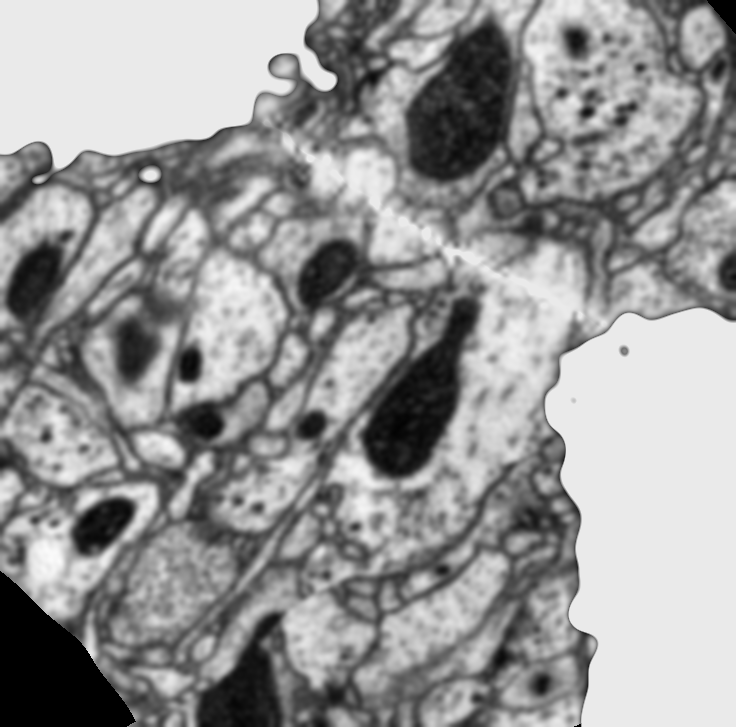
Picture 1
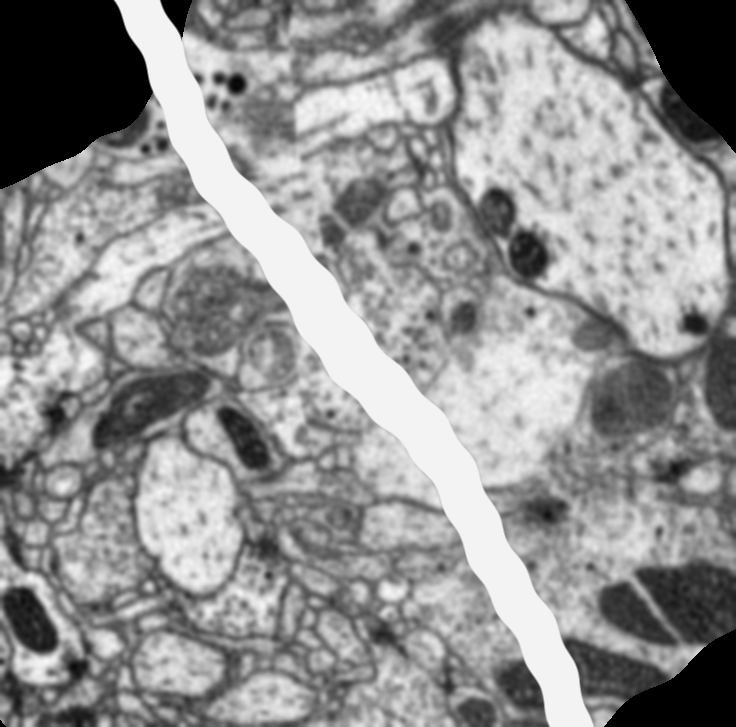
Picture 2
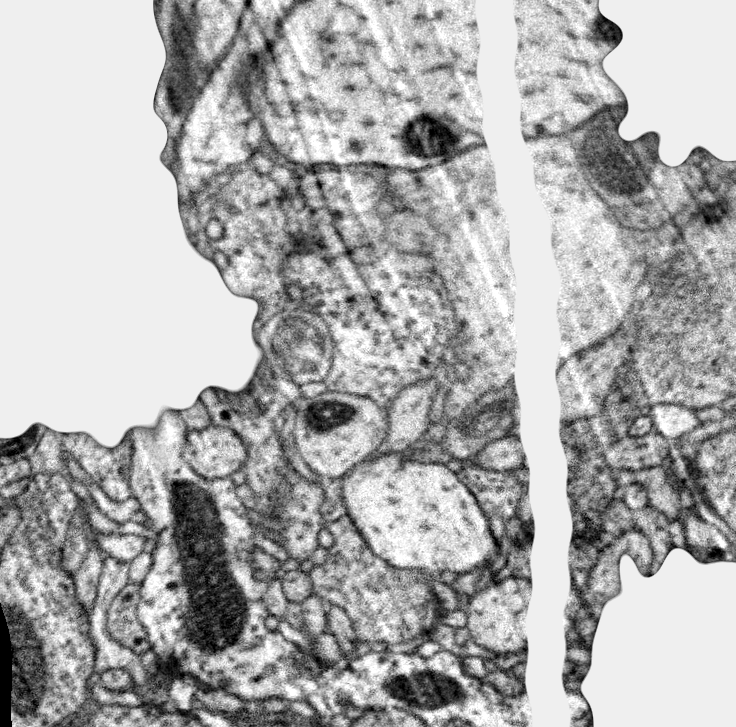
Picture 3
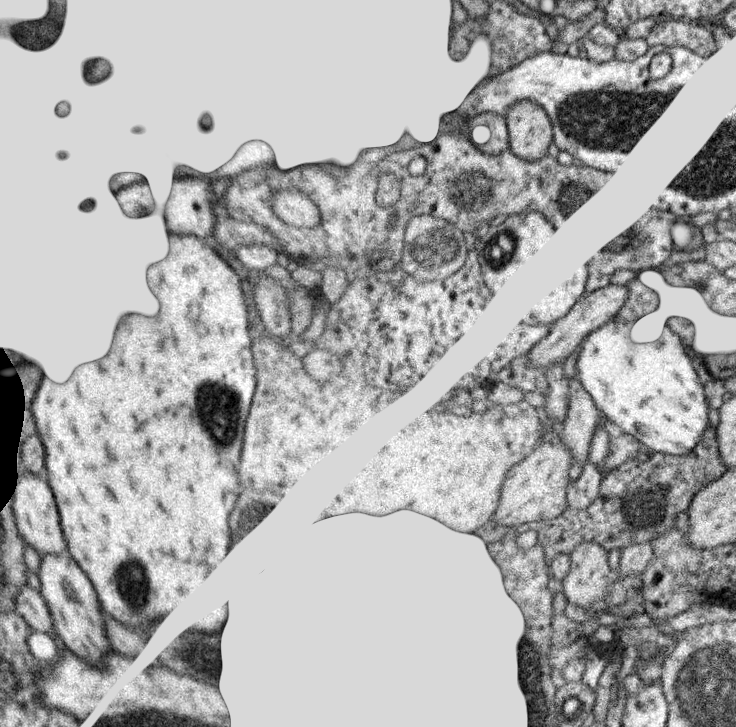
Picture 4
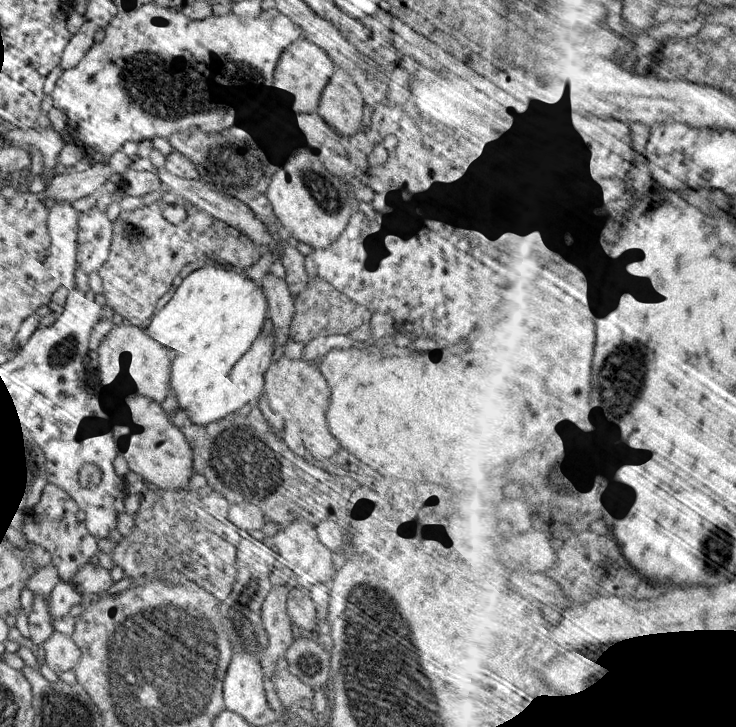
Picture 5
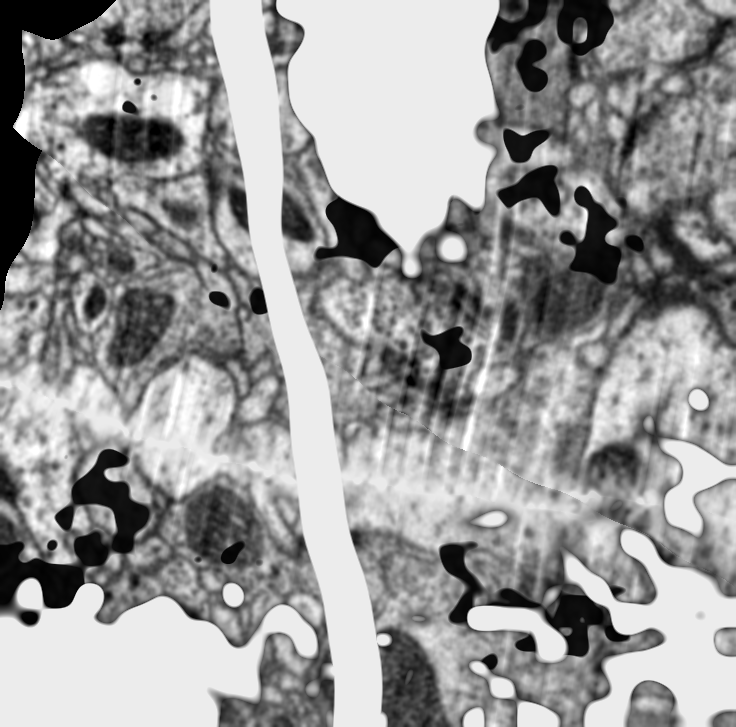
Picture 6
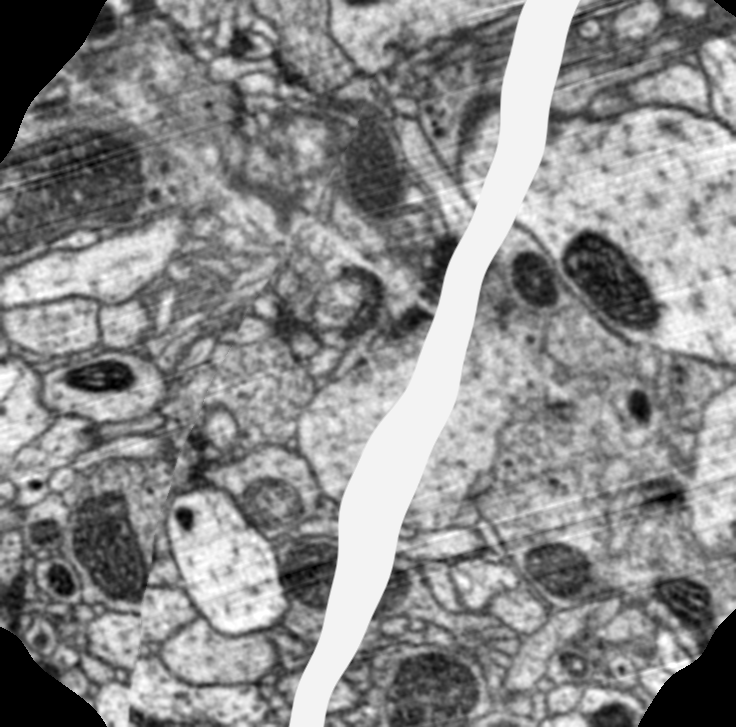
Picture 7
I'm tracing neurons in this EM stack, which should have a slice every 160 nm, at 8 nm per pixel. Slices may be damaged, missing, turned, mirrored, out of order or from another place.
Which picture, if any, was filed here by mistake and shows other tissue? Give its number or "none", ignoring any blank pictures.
1

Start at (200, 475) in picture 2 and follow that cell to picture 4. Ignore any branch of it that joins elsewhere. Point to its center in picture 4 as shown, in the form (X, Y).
(638, 372)

